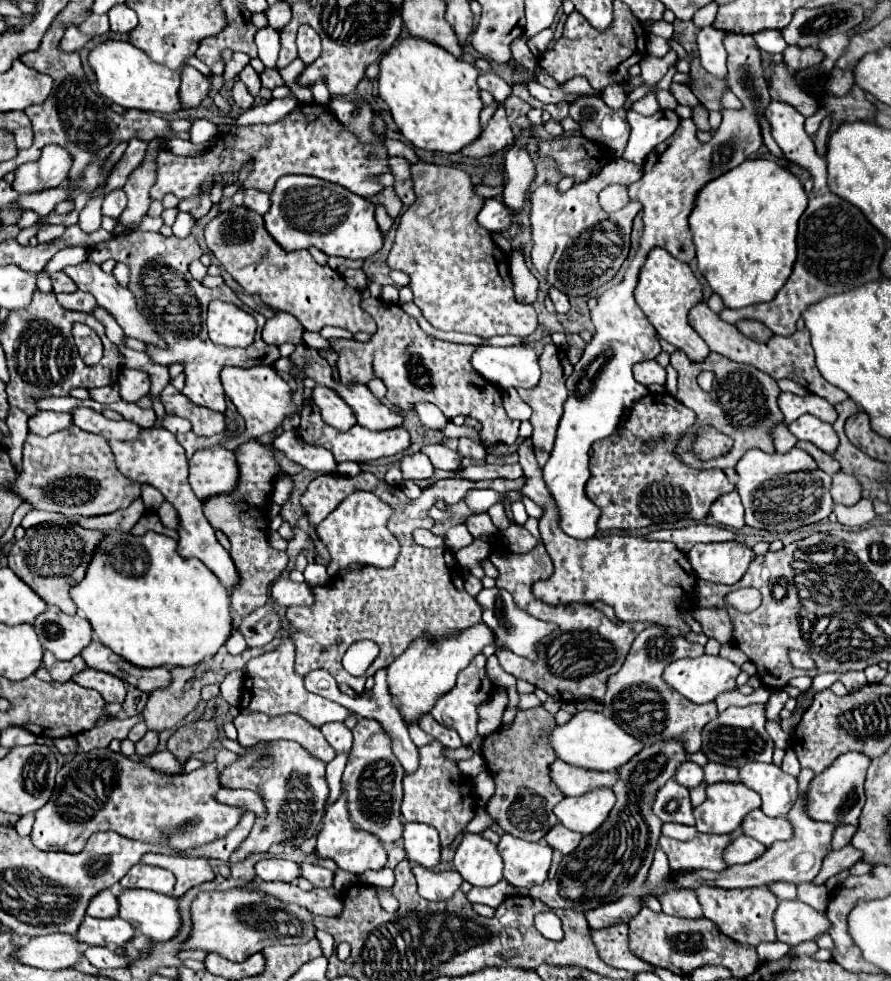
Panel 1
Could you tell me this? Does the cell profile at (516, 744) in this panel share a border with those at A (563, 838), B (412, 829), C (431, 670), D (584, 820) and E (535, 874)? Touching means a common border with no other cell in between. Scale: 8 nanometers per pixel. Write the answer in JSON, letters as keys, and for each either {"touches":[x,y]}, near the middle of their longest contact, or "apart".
{"A":{"touches":[548,829]},"B":"apart","C":"apart","D":{"touches":[553,810]},"E":{"touches":[522,837]}}

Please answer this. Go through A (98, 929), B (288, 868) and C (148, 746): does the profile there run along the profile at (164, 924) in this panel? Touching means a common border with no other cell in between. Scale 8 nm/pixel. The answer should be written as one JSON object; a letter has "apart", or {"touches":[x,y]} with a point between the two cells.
{"A":{"touches":[127,921]},"B":"apart","C":"apart"}

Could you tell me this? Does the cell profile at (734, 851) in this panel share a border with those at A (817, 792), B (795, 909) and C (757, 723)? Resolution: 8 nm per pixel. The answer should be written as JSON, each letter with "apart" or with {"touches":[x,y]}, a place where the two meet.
{"A":"apart","B":"apart","C":"apart"}

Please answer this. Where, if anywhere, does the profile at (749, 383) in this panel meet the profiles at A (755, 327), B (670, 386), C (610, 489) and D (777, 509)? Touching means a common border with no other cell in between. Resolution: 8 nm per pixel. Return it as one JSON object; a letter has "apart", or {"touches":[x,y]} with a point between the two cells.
{"A":"apart","B":{"touches":[677,378]},"C":{"touches":[689,465]},"D":{"touches":[752,449]}}

